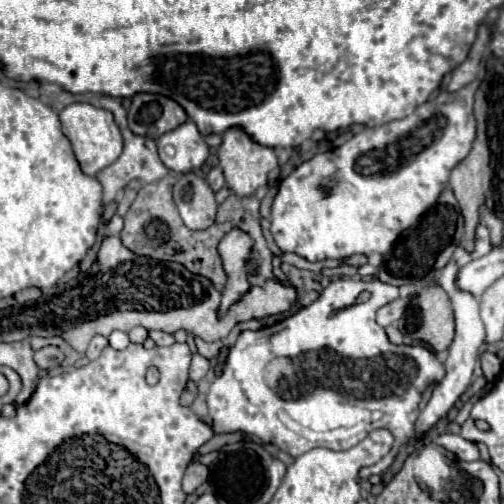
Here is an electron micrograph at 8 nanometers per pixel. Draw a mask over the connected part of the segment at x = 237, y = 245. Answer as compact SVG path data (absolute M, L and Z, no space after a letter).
M233 228L225 238L219 242L219 256L223 260L223 270L227 274L227 282L221 294L221 306L217 310L217 316L225 316L229 308L239 302L243 294L251 290L249 274L251 274L251 250L253 250L253 238L241 230Z

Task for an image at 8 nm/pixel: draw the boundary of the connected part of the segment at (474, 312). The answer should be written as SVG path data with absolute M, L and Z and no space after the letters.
M449 262L437 276L437 284L449 294L451 298L451 306L453 306L453 312L455 312L455 340L453 344L449 346L449 356L445 360L445 376L443 380L439 380L433 388L433 394L431 394L431 400L427 402L427 406L419 412L419 418L415 422L415 434L417 436L423 436L425 432L429 432L441 418L447 416L447 412L453 408L453 404L461 398L461 394L467 390L467 386L471 384L471 378L473 378L473 368L475 368L475 362L477 362L477 350L479 346L485 342L485 326L483 326L483 320L479 316L479 304L473 296L469 296L467 292L457 292L457 286L455 286L455 276L457 276L457 264L455 262Z

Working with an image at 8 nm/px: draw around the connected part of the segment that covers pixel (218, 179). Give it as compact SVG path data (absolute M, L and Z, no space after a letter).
M211 168L211 172L205 176L205 180L207 180L207 184L209 184L215 192L225 186L225 174L221 172L221 168Z

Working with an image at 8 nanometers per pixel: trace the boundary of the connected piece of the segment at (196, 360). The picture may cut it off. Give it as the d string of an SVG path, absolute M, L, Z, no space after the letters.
M195 354L193 356L193 364L191 364L191 372L189 372L189 378L193 382L199 382L201 378L205 378L205 374L209 372L211 368L211 362L207 358L203 358L201 354Z

